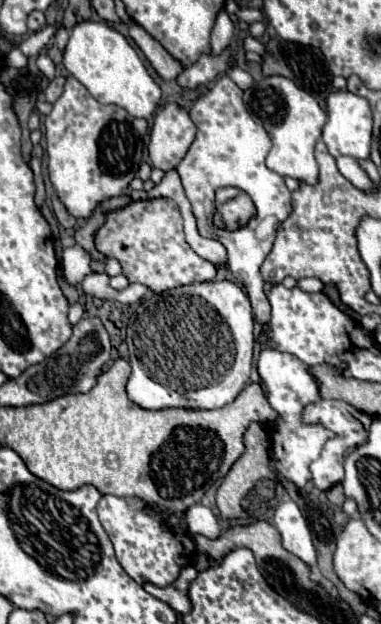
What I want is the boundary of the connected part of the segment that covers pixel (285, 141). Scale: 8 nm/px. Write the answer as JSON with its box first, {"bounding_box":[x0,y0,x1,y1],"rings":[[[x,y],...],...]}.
{"bounding_box":[244,75,326,185],"rings":[[[270,75],[254,81],[254,85],[244,91],[244,105],[250,117],[270,135],[272,149],[266,157],[268,169],[276,171],[282,177],[288,175],[292,179],[314,185],[318,179],[314,145],[320,139],[322,127],[326,123],[326,111],[318,105],[318,101],[310,93],[302,91],[292,79],[286,79],[282,75]]]}

